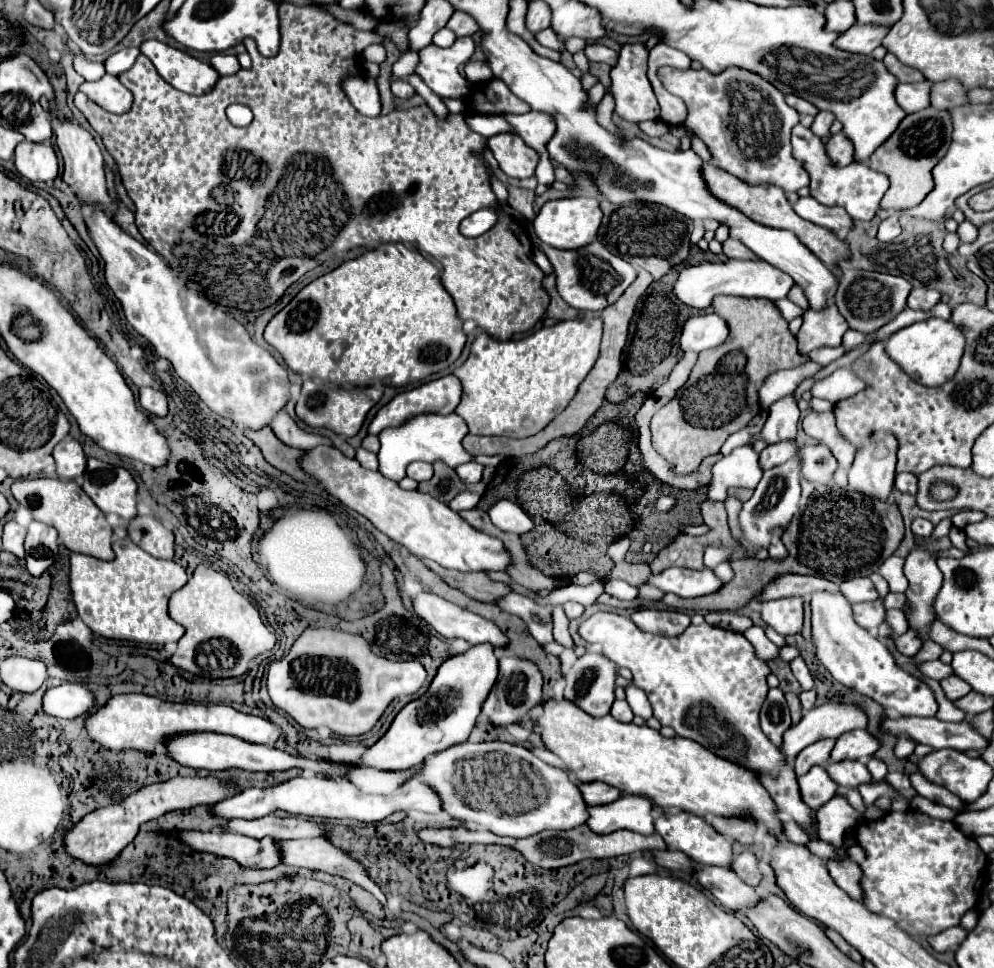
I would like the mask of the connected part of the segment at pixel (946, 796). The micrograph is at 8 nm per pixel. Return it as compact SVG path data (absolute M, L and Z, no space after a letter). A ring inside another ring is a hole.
M913 772L911 774L911 784L917 790L917 794L921 794L921 796L937 802L937 804L943 804L943 806L949 806L949 808L955 808L955 810L963 808L963 802L955 794L951 794L949 790L945 790L945 788L937 786L937 784L933 784L929 780L925 780L921 776L921 772Z

